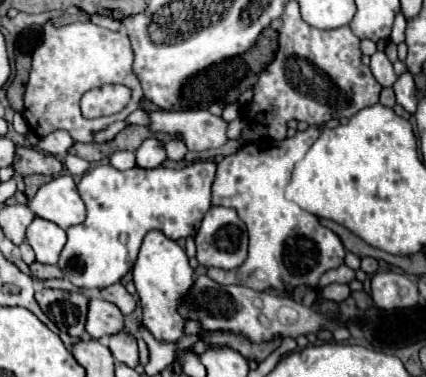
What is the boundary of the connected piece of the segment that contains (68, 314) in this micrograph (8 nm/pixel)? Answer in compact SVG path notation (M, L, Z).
M37 289L35 299L43 313L57 325L57 313L63 315L67 331L71 337L85 335L85 315L89 299L83 293L59 291L59 289Z

